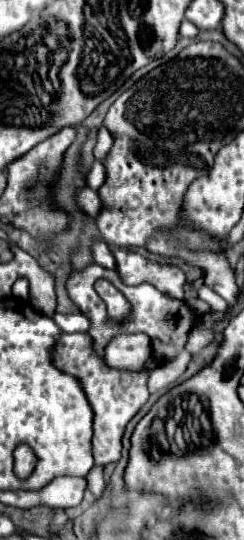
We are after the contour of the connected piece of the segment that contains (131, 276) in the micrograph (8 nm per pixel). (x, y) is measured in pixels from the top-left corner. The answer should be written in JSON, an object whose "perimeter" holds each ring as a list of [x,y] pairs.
{"perimeter":[[[115,249],[113,257],[117,263],[117,273],[125,285],[151,283],[159,291],[165,289],[165,293],[171,297],[184,300],[186,276],[179,267],[149,261],[143,255],[127,249]]]}

